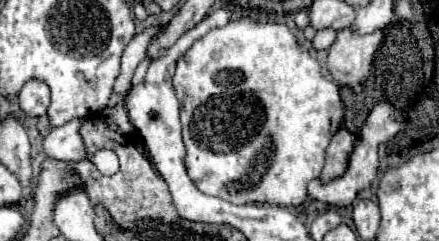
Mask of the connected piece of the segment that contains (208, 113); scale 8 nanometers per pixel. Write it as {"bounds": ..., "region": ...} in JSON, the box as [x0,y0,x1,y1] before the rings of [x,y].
{"bounds":[174,17,344,207],"region":[[[242,17],[231,21],[222,29],[210,31],[204,39],[194,42],[194,45],[186,51],[184,57],[180,57],[176,65],[176,75],[174,75],[174,87],[178,93],[180,101],[180,119],[182,119],[182,135],[186,143],[186,167],[198,189],[202,189],[206,195],[222,197],[230,203],[270,203],[270,205],[282,205],[282,207],[298,207],[308,199],[306,187],[312,179],[320,177],[320,171],[324,167],[324,157],[326,157],[326,147],[332,139],[332,135],[342,127],[344,119],[344,107],[340,101],[340,91],[338,87],[326,79],[320,73],[320,65],[316,57],[310,51],[304,51],[298,45],[298,39],[292,35],[292,31],[282,25],[282,23],[260,23],[252,21],[250,17]]]}

